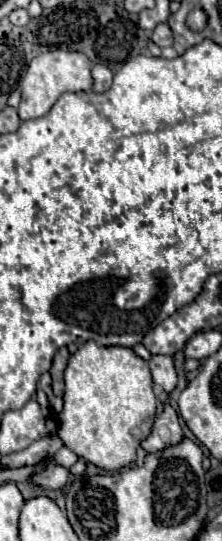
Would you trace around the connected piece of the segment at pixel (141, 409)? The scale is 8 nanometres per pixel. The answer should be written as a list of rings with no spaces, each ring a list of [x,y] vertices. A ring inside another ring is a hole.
[[[90,339],[70,357],[64,379],[64,411],[58,427],[64,445],[80,459],[106,471],[118,471],[134,463],[140,441],[130,431],[138,427],[142,433],[150,433],[156,415],[148,361],[128,347],[100,347]]]

